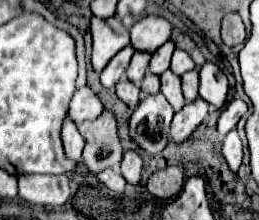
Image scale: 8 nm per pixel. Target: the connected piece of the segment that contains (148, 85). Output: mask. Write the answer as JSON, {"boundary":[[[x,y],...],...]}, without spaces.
{"boundary":[[[146,73],[140,89],[142,89],[144,95],[154,95],[154,93],[158,93],[158,91],[160,91],[160,77],[154,75],[154,73]]]}

